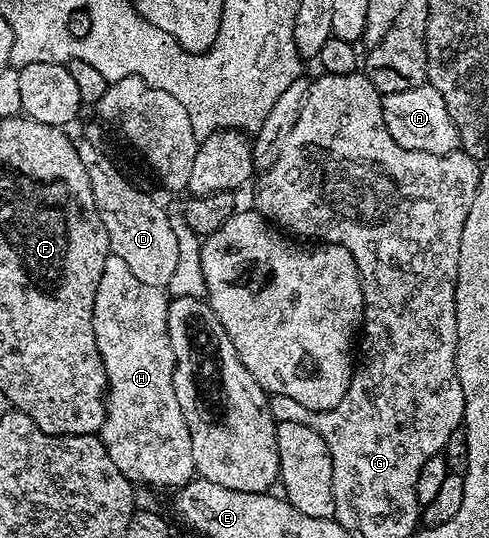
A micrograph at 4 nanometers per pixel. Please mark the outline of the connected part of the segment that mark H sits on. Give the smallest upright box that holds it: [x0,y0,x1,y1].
[93,256,195,488]

